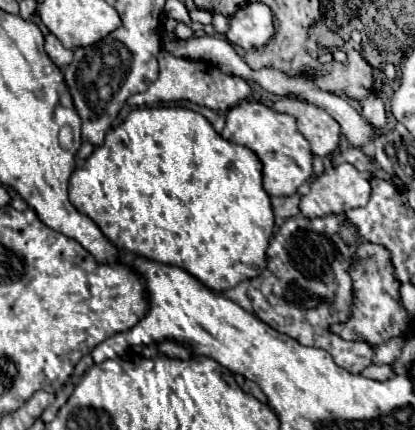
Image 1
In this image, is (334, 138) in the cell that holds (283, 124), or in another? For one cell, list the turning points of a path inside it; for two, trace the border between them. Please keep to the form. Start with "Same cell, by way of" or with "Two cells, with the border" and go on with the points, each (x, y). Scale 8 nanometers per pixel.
Two cells, with the border (271, 105), (274, 111), (293, 115), (297, 119), (298, 131), (308, 140), (313, 156)

